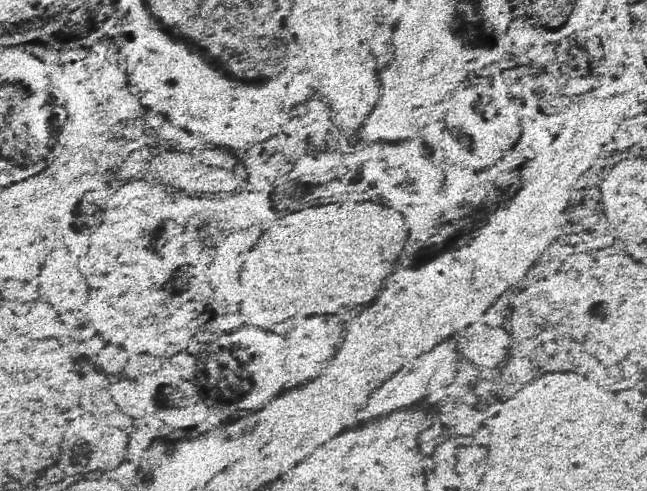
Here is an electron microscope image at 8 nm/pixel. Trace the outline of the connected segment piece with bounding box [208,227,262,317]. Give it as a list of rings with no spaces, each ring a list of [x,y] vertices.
[[[244,229],[228,237],[218,249],[214,263],[210,267],[208,283],[214,289],[214,315],[232,317],[240,313],[240,271],[244,261],[250,257],[254,245],[258,243],[262,229]]]

